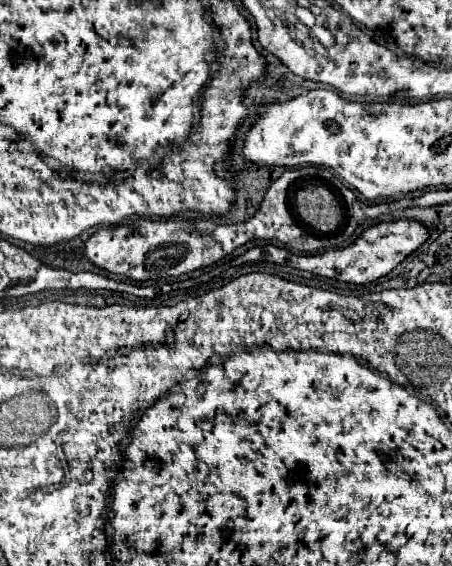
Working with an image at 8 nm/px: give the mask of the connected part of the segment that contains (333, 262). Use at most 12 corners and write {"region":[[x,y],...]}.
{"region":[[418,220],[366,228],[324,254],[268,246],[270,262],[340,282],[392,272],[430,236]]}

